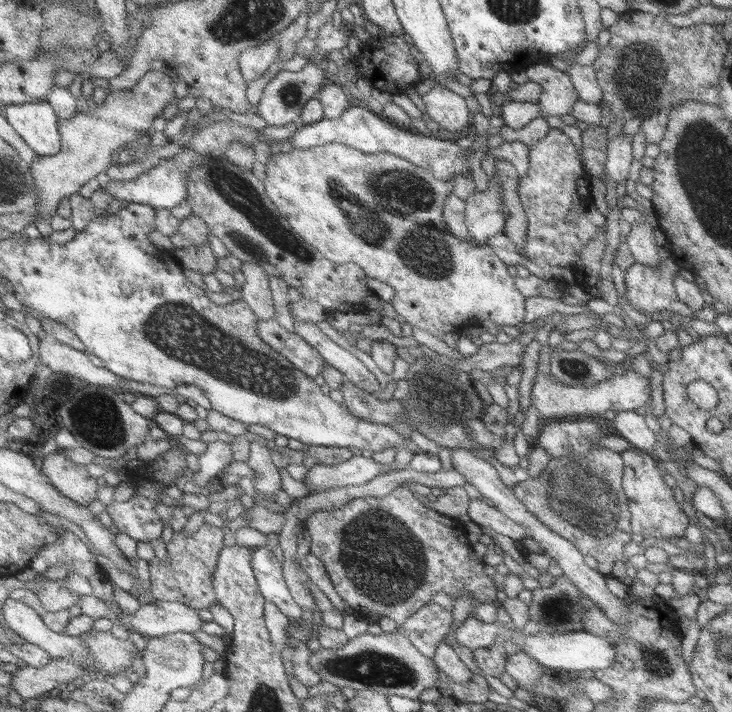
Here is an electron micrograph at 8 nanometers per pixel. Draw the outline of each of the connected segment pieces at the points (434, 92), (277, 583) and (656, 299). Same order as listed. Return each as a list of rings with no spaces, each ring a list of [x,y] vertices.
[[[435,85],[422,96],[426,113],[443,129],[454,132],[471,123],[466,98],[454,94],[444,85]]]
[[[270,547],[255,550],[254,567],[264,598],[277,604],[291,619],[302,620],[304,609],[292,595],[285,580],[283,564]]]
[[[660,260],[660,264],[646,266],[634,263],[624,273],[628,303],[639,313],[650,316],[659,311],[670,311],[680,316],[694,316],[694,312],[678,300],[674,277],[680,266],[674,260]]]

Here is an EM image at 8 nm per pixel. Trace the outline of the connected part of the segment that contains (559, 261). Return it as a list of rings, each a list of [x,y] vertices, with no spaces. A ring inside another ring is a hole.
[[[558,128],[550,129],[548,134],[542,140],[534,142],[528,151],[530,152],[530,168],[526,177],[519,180],[517,188],[522,208],[527,216],[526,243],[524,243],[522,254],[530,263],[537,264],[540,268],[554,268],[555,271],[558,266],[574,268],[580,259],[580,251],[584,249],[584,245],[600,233],[600,226],[592,223],[587,216],[587,209],[591,202],[590,177],[582,167],[578,150],[572,140]],[[570,211],[578,217],[572,223],[567,220]]]

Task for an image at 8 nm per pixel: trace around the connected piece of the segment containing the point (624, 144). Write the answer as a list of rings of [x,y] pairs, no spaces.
[[[617,136],[607,142],[607,160],[604,164],[605,176],[616,184],[629,177],[633,161],[632,136]]]

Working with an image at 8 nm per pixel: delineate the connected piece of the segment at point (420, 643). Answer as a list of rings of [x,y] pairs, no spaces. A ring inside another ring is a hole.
[[[431,601],[404,620],[397,630],[399,634],[405,635],[423,656],[432,659],[438,644],[452,631],[453,621],[452,608],[444,609]]]

